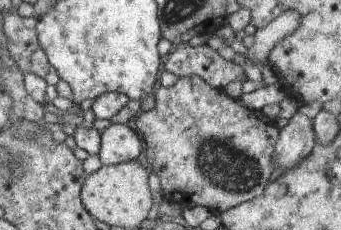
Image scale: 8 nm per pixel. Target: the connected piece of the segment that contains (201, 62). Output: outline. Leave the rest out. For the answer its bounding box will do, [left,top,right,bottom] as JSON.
[164,45,247,89]

